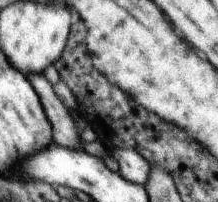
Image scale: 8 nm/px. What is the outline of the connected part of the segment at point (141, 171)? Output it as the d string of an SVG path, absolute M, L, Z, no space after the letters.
M124 147L110 153L118 161L118 172L124 179L143 186L148 183L153 167L138 150Z

